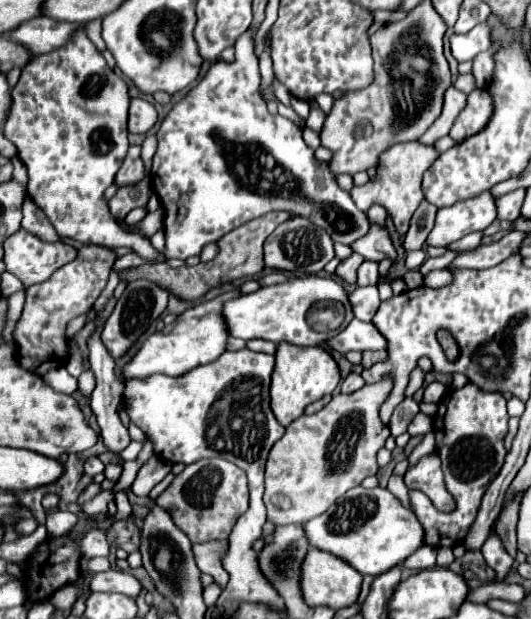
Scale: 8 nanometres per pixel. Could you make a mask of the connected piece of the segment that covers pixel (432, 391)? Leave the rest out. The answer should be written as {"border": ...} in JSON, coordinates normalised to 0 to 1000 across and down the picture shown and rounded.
{"border":[[[815,614],[815,617],[800,627],[800,640],[797,640],[797,646],[800,646],[800,649],[827,649],[827,643],[834,643],[838,633],[842,633],[838,620]]]}

